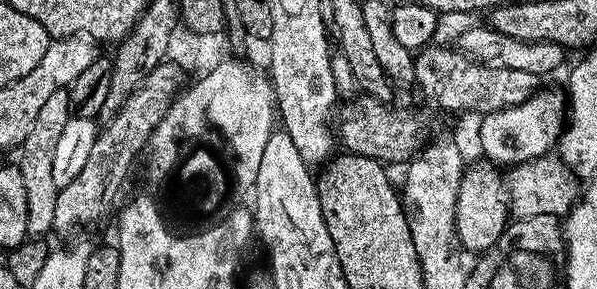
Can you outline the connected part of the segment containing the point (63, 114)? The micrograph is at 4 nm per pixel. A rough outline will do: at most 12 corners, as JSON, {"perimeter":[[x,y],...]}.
{"perimeter":[[58,90],[33,119],[18,151],[27,233],[55,230],[59,185],[53,155],[73,116]]}

